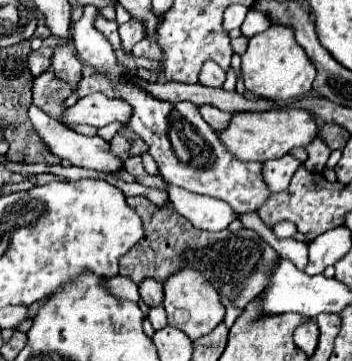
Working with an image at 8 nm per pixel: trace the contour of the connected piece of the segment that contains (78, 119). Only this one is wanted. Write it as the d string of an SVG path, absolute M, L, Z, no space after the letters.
M94 93L84 99L78 99L78 103L68 107L64 113L64 119L68 123L86 123L96 129L114 121L120 121L122 125L126 125L130 117L132 117L132 107L126 101L118 97L108 99L102 93Z

